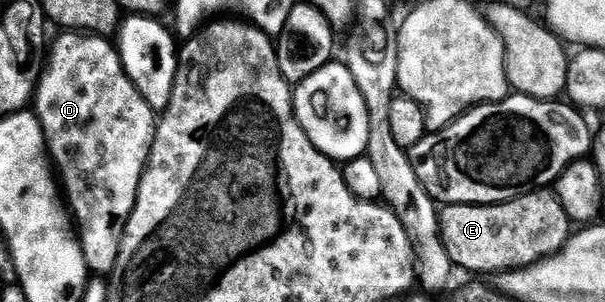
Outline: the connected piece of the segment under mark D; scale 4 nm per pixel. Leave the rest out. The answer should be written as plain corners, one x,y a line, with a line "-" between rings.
84,32
60,36
37,83
35,113
75,219
85,262
94,275
109,276
135,208
159,118
127,76
112,41

